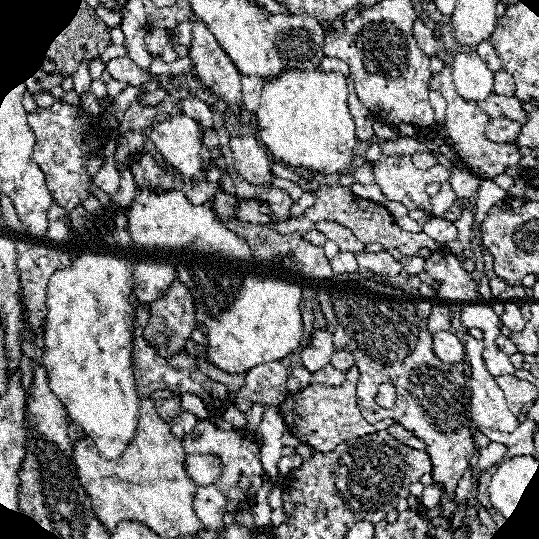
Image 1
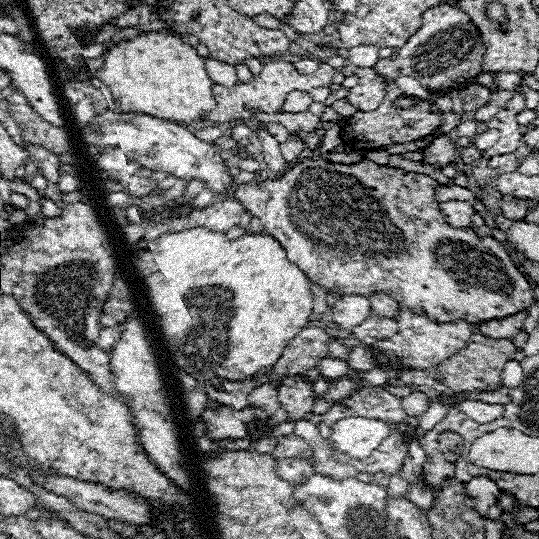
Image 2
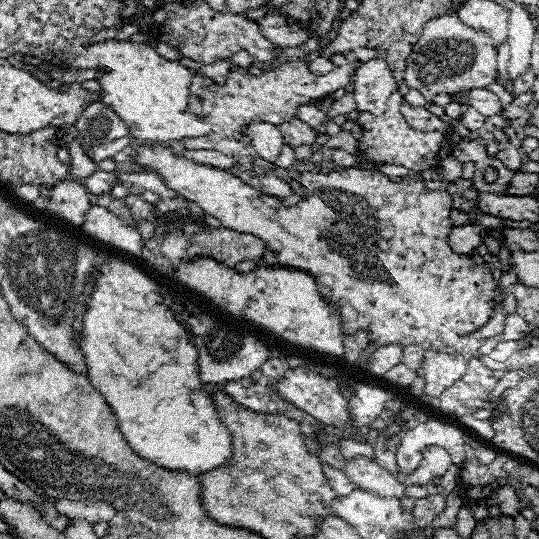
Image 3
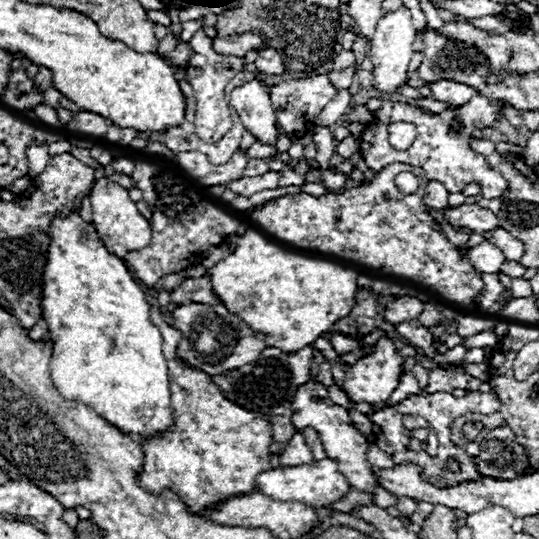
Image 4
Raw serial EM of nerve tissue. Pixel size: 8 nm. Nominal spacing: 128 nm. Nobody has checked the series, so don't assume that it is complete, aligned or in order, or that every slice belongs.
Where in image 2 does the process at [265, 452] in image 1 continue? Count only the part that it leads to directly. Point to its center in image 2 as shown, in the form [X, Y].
[334, 368]

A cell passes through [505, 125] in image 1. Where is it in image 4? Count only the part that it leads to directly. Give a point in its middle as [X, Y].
[235, 45]

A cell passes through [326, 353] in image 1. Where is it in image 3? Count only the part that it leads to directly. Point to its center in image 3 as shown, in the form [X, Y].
[385, 357]

